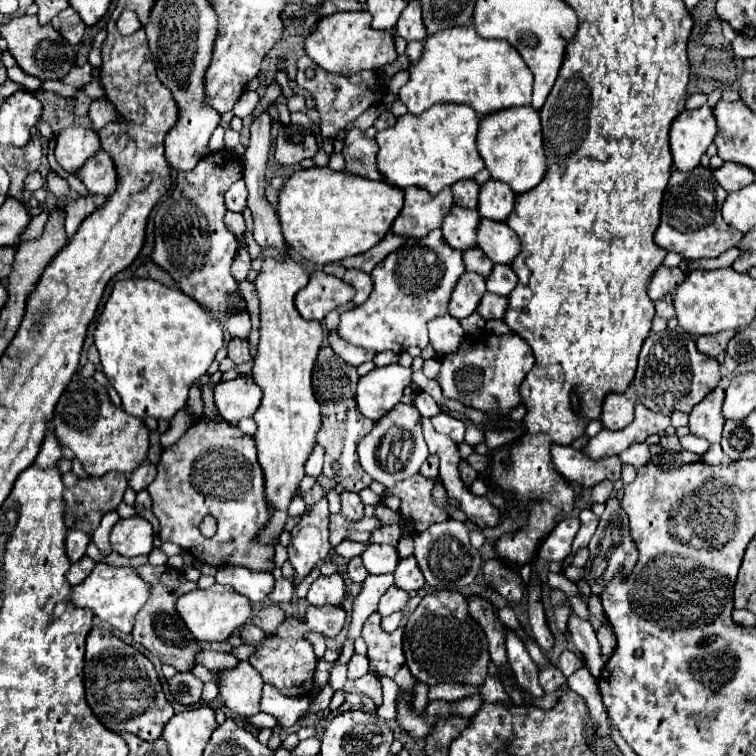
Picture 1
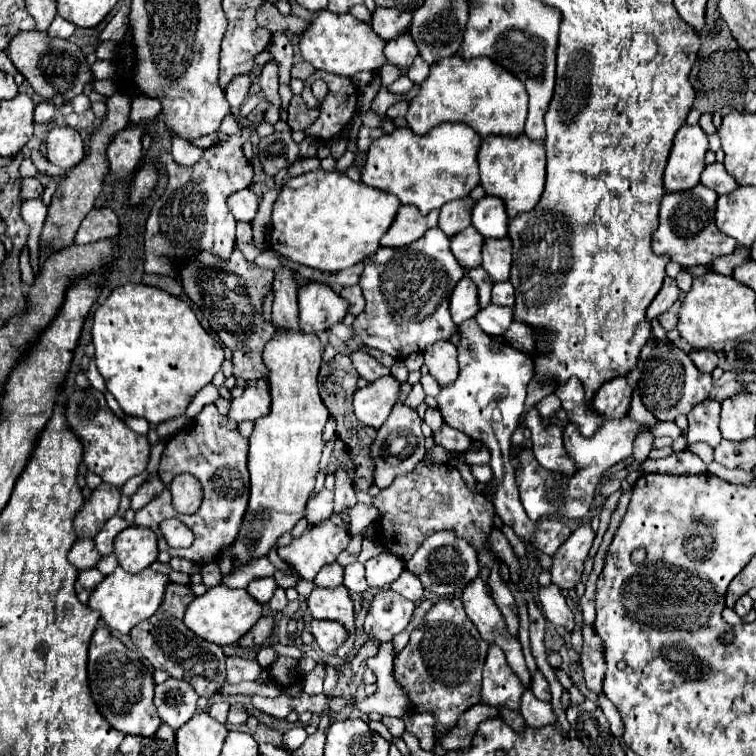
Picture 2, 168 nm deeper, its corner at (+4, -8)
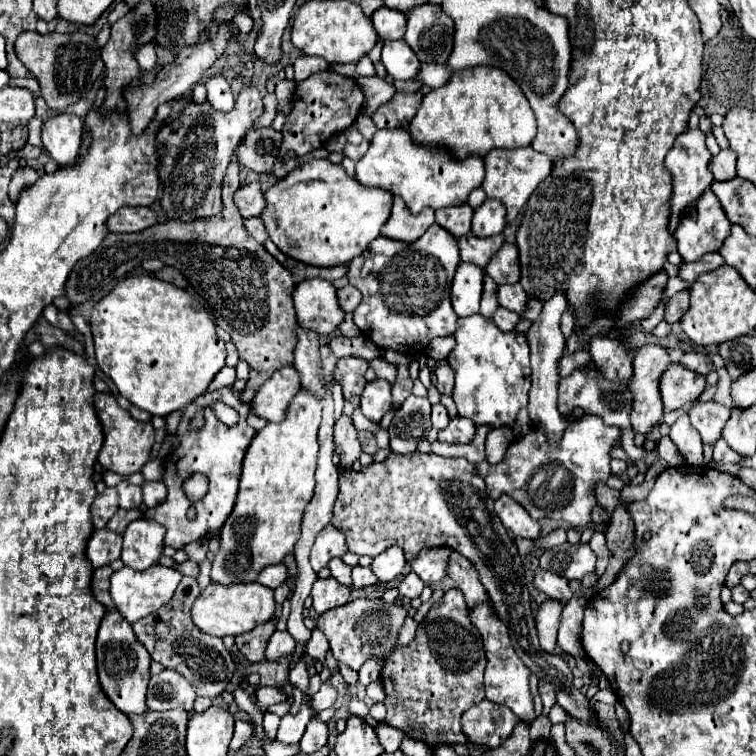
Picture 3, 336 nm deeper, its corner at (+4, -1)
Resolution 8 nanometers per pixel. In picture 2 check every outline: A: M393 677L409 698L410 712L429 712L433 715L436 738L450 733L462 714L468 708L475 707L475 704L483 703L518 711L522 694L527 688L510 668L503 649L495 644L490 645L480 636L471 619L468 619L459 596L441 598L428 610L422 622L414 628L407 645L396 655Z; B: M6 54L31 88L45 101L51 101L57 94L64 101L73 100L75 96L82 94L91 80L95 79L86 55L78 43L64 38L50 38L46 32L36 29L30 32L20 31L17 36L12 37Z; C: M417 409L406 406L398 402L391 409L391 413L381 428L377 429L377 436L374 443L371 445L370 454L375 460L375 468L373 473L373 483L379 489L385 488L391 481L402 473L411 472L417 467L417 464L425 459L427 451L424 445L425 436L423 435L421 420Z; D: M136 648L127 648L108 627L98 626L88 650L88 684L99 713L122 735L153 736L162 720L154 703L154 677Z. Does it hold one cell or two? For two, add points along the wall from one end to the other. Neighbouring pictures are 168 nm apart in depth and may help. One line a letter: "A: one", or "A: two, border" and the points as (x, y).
A: two, border (490, 645), (487, 648), (481, 670), (480, 702)
B: one
C: one
D: one

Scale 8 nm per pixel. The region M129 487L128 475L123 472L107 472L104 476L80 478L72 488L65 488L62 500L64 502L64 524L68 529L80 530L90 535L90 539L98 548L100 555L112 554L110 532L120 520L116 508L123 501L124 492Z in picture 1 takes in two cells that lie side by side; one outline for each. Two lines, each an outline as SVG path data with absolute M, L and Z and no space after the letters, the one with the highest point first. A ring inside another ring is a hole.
M107 472L104 476L80 478L72 488L65 488L62 500L64 502L64 524L68 529L80 530L92 535L98 528L104 514L115 510L123 501L124 492L129 487L128 475L123 472Z
M111 510L104 514L103 519L101 519L101 523L95 532L90 535L90 539L98 548L98 552L100 555L110 555L112 554L112 547L110 544L110 532L113 529L113 526L120 520L119 514L117 514L116 510Z

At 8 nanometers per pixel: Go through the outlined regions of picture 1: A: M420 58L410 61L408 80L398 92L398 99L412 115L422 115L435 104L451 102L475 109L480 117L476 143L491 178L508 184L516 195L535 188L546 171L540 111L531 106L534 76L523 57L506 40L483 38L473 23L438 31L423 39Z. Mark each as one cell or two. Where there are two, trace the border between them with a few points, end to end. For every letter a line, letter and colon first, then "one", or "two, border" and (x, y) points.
A: two, border (530, 105), (504, 107), (480, 117)

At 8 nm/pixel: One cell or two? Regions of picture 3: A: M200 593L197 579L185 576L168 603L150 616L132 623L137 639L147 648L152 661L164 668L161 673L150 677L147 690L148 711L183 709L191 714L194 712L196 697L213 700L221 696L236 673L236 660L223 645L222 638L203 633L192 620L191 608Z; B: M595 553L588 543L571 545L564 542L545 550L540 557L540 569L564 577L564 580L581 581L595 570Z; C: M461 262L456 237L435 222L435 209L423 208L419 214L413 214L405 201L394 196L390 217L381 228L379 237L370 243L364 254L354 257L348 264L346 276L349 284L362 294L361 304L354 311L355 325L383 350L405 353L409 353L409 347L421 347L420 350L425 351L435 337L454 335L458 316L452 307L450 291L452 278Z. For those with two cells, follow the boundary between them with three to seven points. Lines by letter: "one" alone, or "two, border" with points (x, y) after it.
A: two, border (164, 668), (166, 667), (178, 672), (190, 684), (197, 696)
B: one
C: two, border (436, 222), (412, 242), (389, 238), (382, 236), (380, 233)

